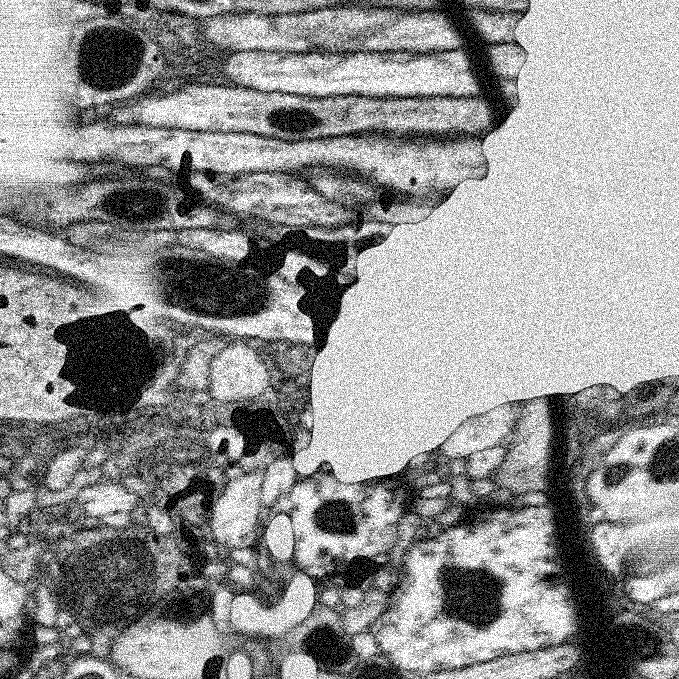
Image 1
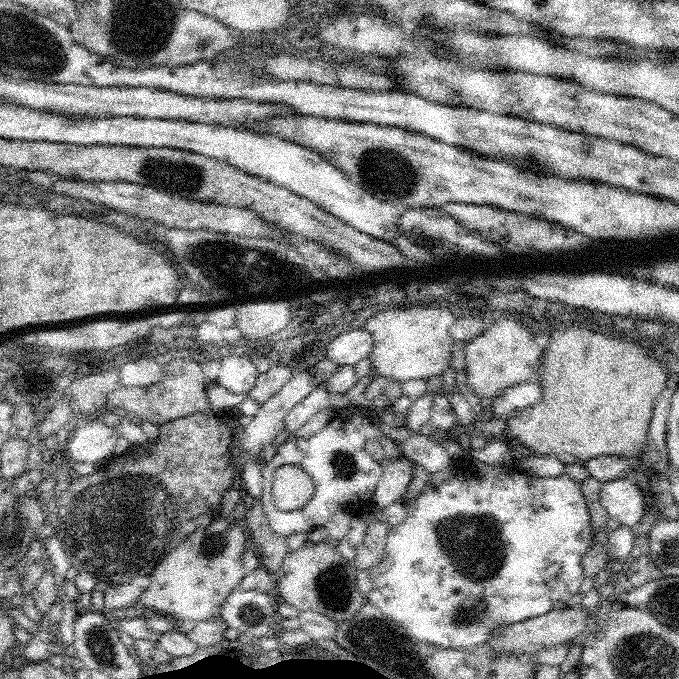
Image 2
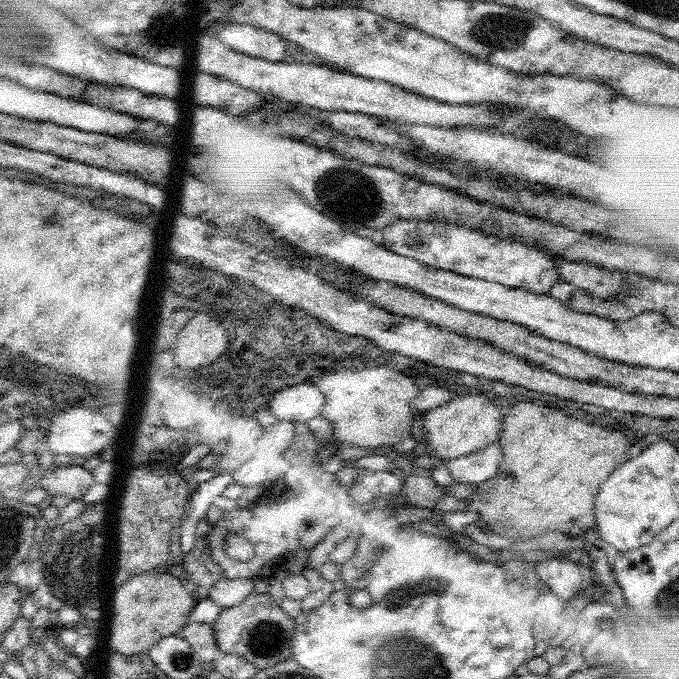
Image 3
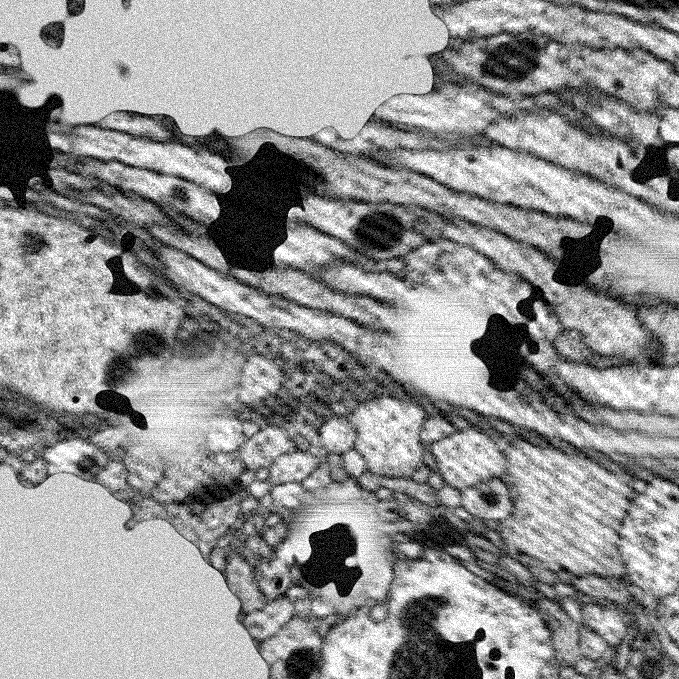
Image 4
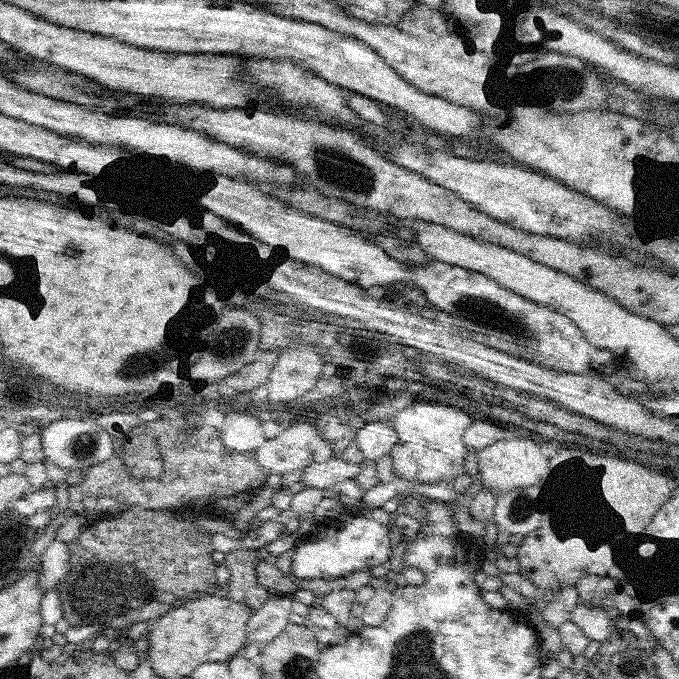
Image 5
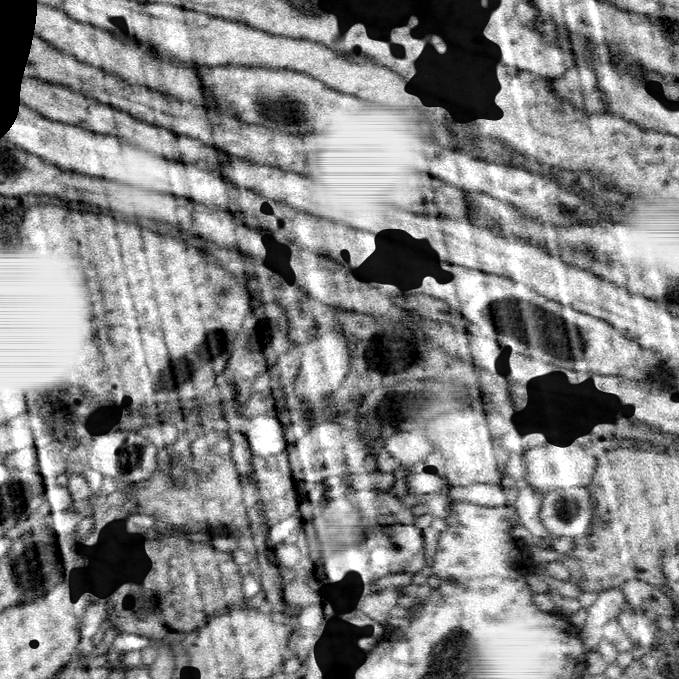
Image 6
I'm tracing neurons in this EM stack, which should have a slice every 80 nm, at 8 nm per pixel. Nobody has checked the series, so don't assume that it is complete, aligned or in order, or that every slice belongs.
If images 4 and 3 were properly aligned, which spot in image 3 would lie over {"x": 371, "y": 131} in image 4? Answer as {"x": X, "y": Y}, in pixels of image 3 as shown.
{"x": 343, "y": 87}

